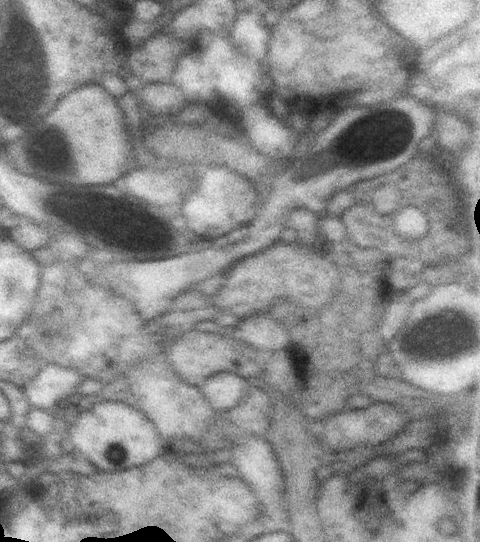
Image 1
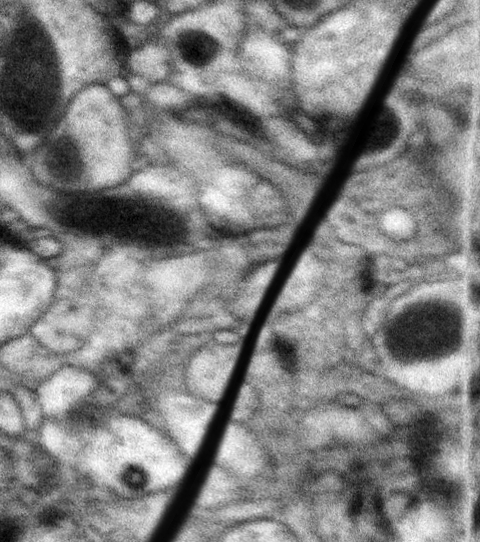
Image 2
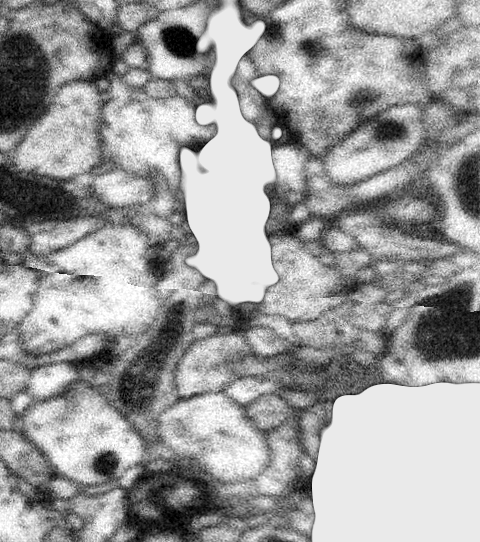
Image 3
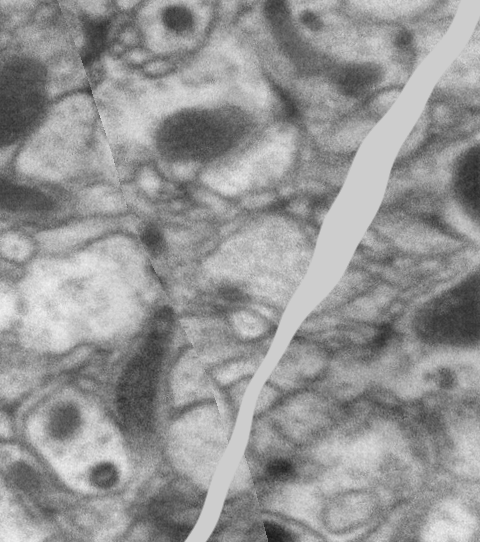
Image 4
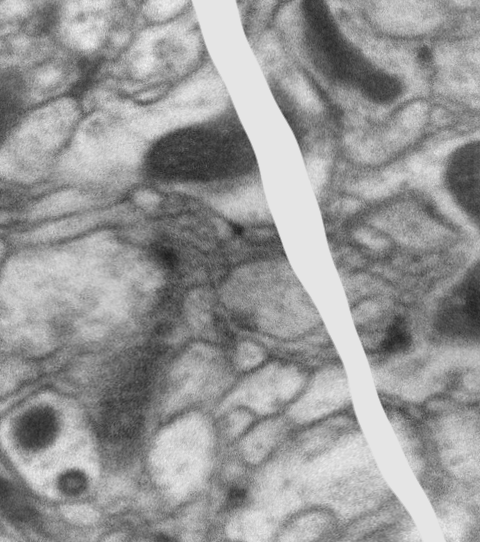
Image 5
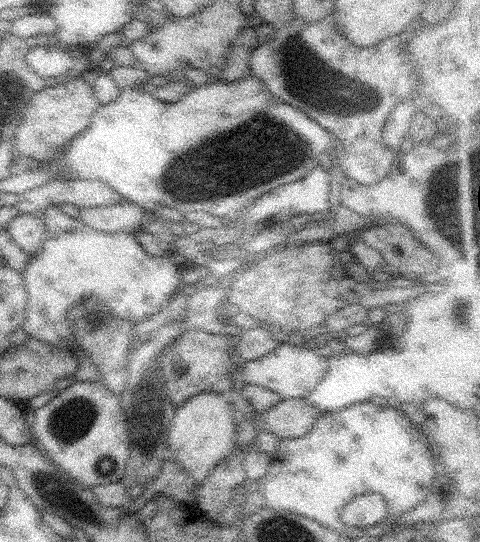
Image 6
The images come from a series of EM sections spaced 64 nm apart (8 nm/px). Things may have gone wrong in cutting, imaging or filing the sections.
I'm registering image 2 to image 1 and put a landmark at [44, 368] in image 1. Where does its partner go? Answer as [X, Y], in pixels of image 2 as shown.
[57, 370]

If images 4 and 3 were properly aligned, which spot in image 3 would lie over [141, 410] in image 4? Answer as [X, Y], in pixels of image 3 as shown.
[144, 399]

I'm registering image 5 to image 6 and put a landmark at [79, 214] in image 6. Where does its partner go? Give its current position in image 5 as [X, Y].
[41, 228]

